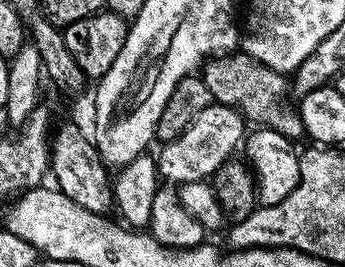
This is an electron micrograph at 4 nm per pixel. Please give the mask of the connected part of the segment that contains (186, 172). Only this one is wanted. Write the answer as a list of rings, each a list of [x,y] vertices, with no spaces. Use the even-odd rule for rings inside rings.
[[[211,103],[208,109],[204,109],[204,113],[200,113],[200,117],[196,117],[196,121],[192,121],[192,125],[188,125],[188,129],[184,129],[180,137],[161,144],[162,152],[156,155],[159,176],[165,182],[167,179],[174,183],[170,185],[209,180],[216,169],[220,169],[220,165],[224,165],[237,152],[234,151],[237,147],[239,150],[247,131],[247,120],[242,118],[239,111],[223,103]]]

